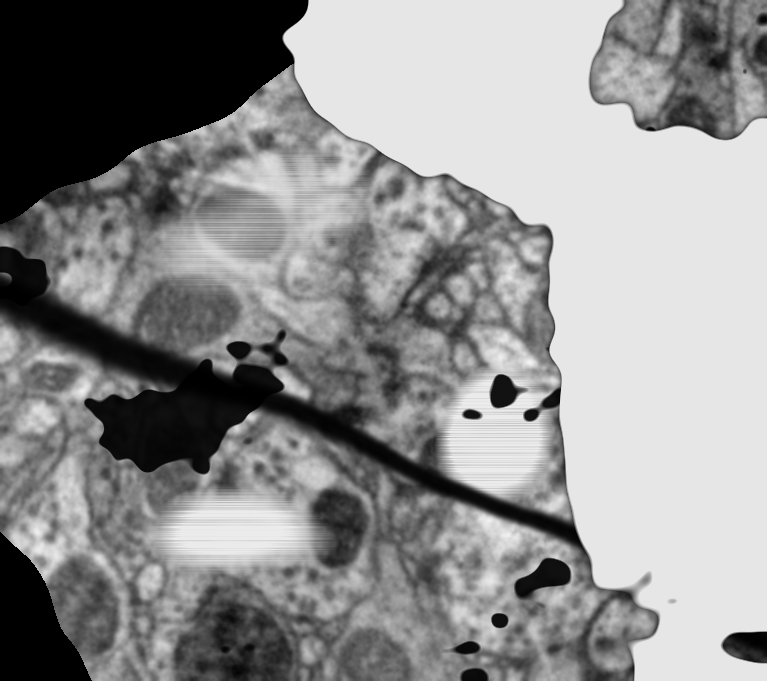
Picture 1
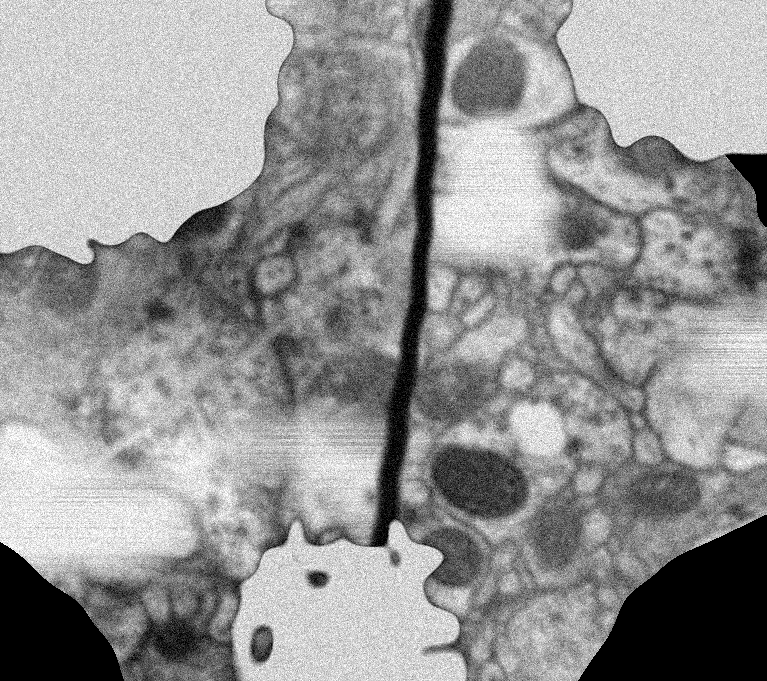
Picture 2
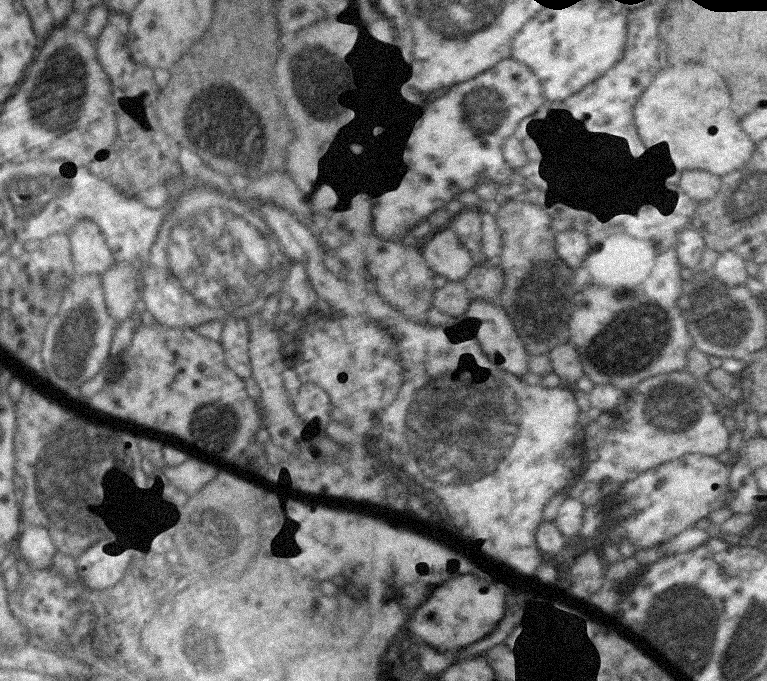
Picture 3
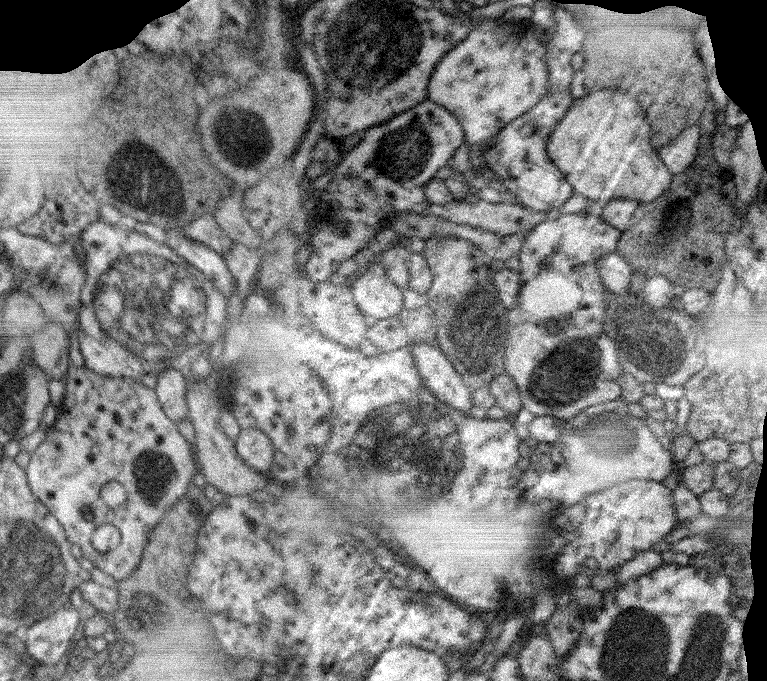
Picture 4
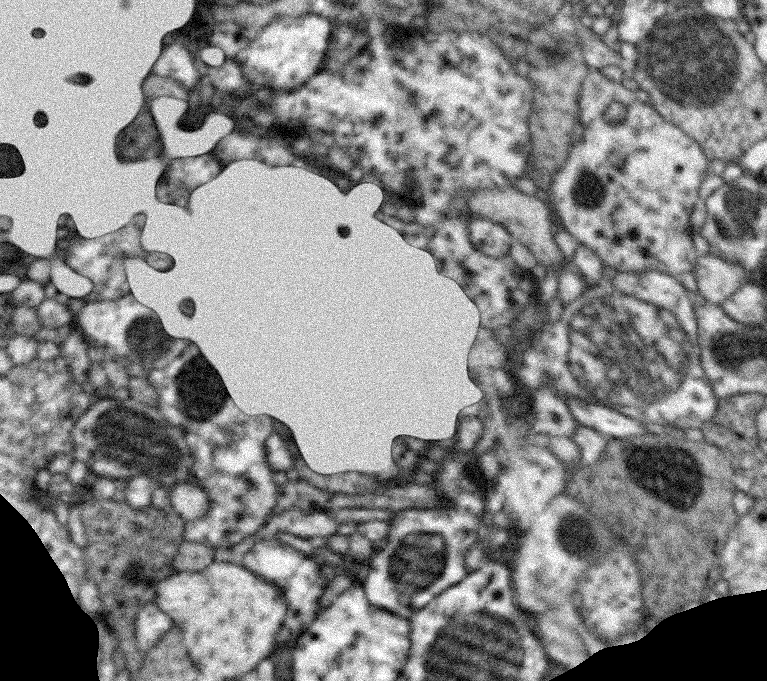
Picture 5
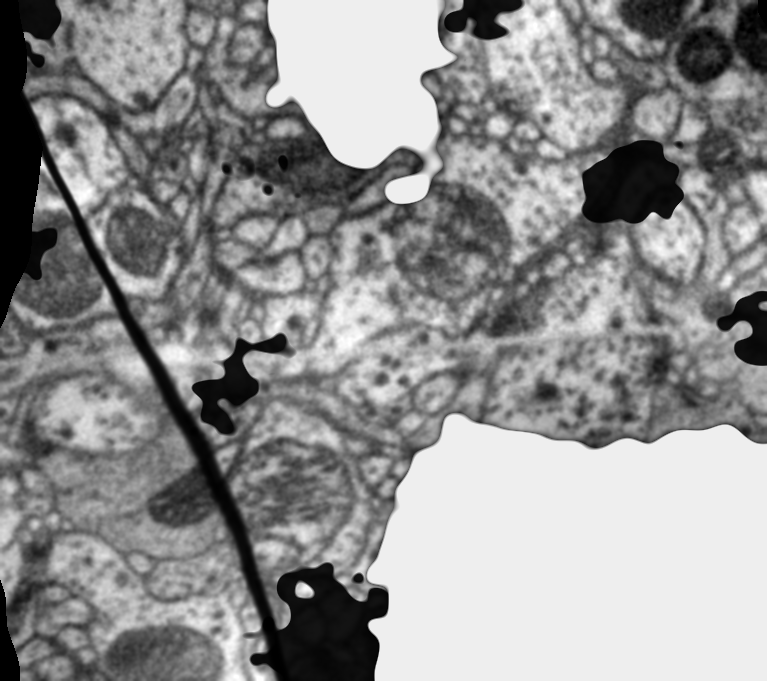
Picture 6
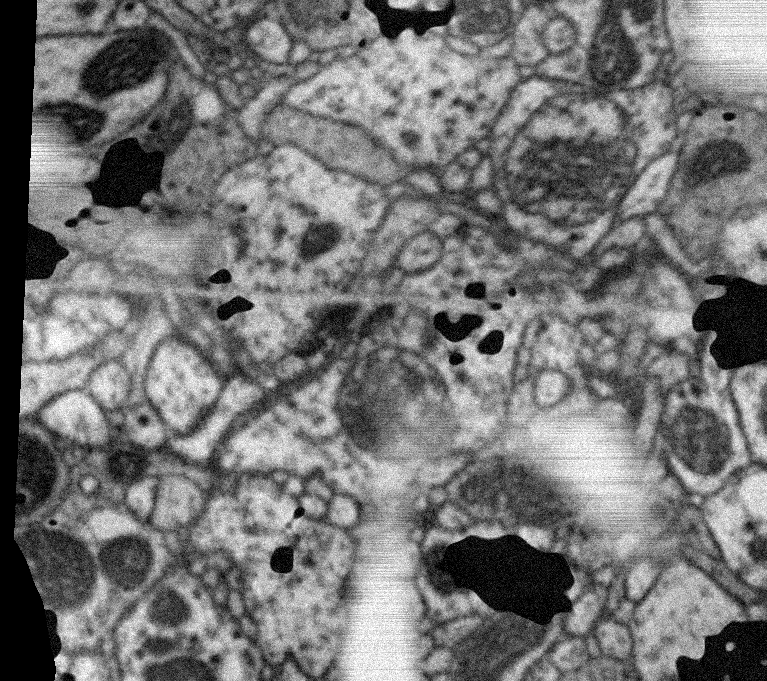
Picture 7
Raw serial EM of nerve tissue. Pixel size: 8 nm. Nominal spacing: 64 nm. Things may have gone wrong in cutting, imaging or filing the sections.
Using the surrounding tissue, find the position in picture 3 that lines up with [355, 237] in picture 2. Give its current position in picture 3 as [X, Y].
[330, 323]

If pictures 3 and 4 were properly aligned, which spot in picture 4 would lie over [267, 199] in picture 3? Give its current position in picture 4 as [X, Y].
[196, 249]

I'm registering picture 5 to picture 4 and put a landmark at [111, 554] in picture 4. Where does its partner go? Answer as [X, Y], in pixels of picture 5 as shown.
[603, 100]

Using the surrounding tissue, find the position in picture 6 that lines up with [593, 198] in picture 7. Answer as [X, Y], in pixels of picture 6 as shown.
[258, 471]

